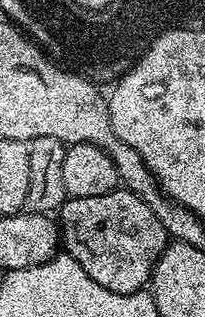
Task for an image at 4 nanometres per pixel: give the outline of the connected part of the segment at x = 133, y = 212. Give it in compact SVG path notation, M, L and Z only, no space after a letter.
M127 190L107 192L106 194L98 194L90 198L69 196L65 200L64 205L60 207L58 223L60 226L60 239L62 241L63 251L67 255L72 256L74 262L78 262L78 266L82 266L82 270L86 270L86 274L90 274L90 278L94 278L94 282L98 282L98 286L106 286L106 290L114 290L114 294L134 294L135 292L141 291L151 281L152 271L156 269L156 263L170 243L169 234L162 226L162 222L158 222L158 218L154 218L154 210L150 210L150 206L146 206L146 202L142 202L142 198L138 198L134 193Z

